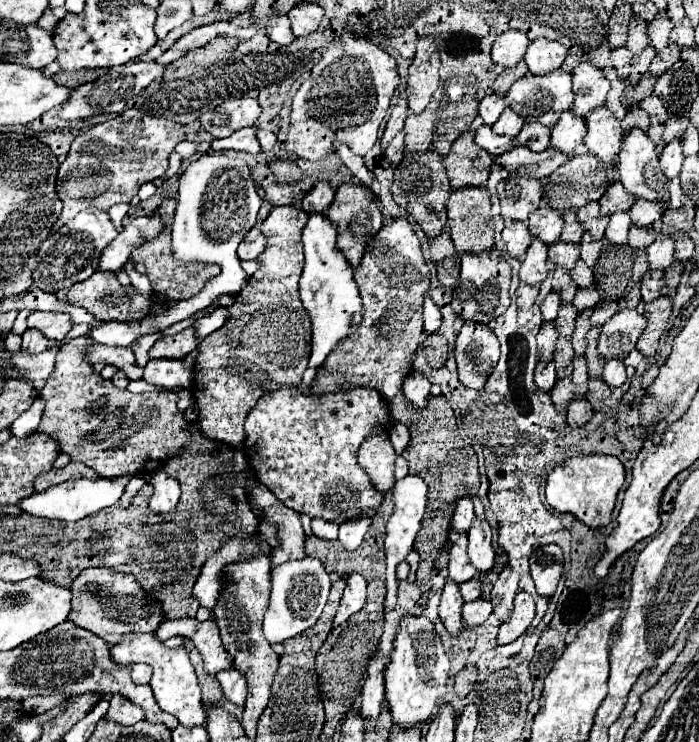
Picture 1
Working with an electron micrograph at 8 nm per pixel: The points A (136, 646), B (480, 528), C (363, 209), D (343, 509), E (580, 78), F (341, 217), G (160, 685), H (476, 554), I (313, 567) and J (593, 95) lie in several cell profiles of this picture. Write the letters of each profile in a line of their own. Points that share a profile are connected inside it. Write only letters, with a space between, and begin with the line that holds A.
A G
B H
C F
D
E J
I

